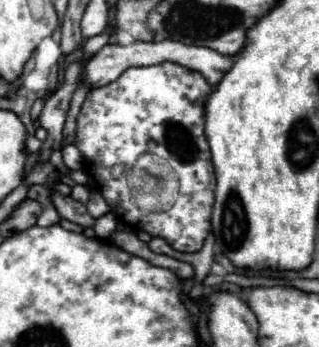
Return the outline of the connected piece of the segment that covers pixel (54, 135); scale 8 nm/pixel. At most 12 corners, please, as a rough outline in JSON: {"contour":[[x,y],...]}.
{"contour":[[81,61],[65,69],[65,81],[45,101],[39,125],[47,139],[39,163],[61,149],[61,131],[73,91],[79,83]]}

